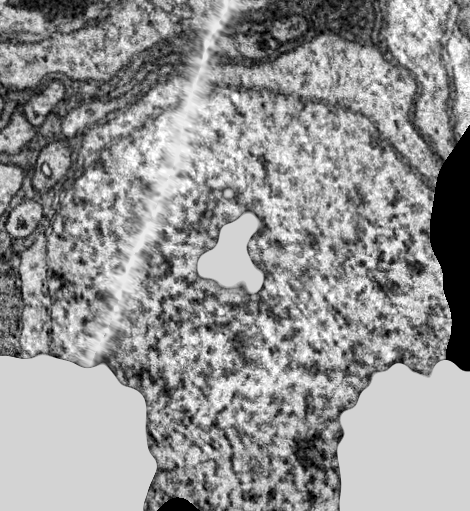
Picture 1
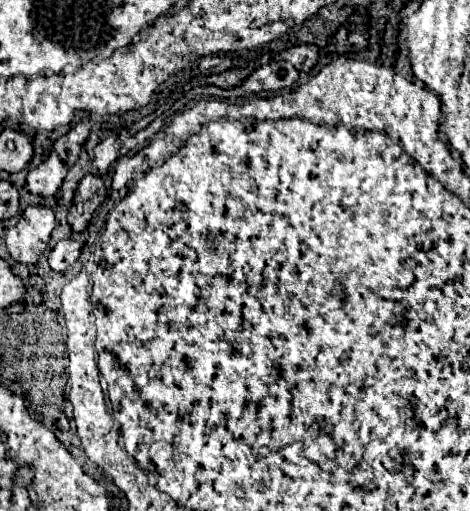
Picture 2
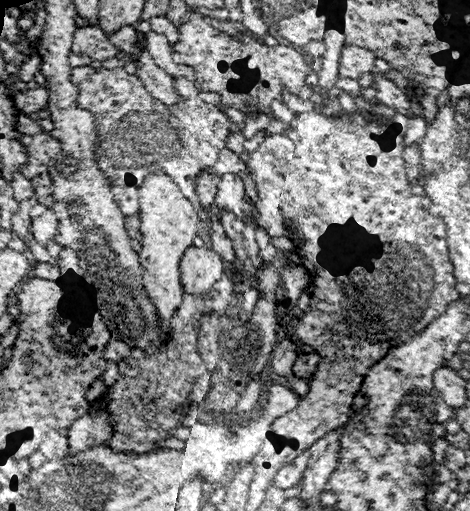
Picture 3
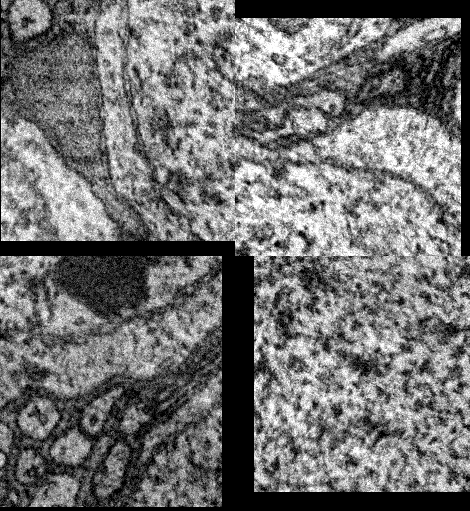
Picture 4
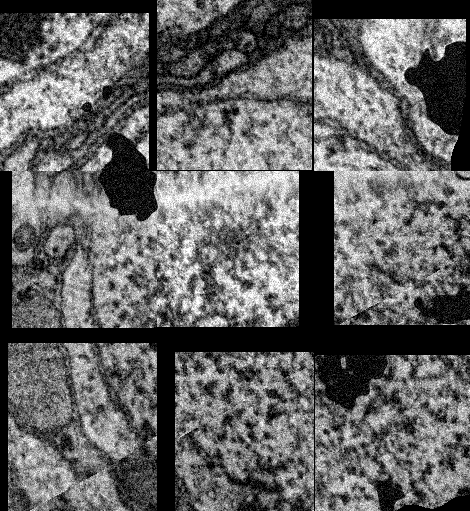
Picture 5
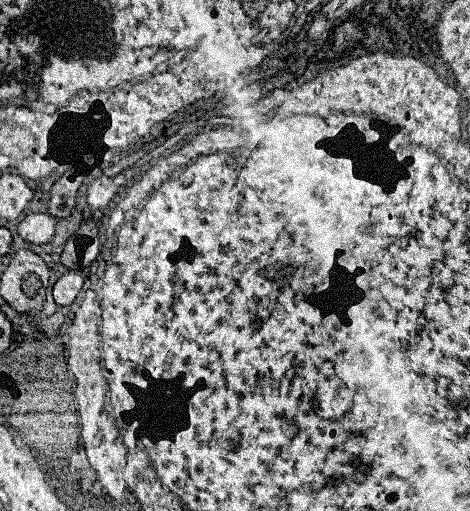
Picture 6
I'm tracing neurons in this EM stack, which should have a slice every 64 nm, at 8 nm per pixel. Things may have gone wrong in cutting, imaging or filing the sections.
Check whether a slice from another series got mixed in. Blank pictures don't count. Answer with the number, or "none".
3

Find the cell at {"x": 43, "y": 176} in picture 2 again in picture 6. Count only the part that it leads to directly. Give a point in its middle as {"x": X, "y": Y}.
{"x": 38, "y": 229}

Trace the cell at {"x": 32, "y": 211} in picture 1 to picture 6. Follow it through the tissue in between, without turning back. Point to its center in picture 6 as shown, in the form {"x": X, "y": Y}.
{"x": 68, "y": 288}

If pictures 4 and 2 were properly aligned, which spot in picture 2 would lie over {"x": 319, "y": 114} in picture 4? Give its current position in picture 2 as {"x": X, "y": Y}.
{"x": 291, "y": 73}

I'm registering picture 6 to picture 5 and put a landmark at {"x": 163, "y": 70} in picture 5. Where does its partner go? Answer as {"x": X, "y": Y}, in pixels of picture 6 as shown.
{"x": 220, "y": 109}

